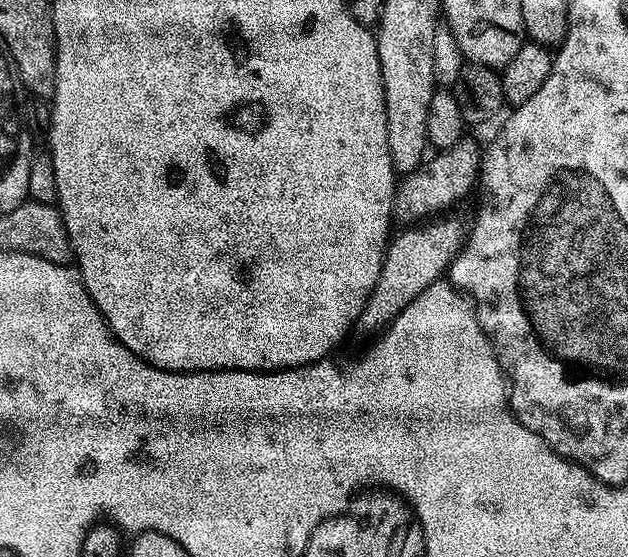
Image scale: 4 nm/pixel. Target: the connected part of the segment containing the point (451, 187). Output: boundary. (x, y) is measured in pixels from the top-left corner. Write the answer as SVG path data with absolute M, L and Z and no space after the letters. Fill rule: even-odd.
M467 134L456 142L456 146L435 151L423 163L421 168L415 172L403 175L396 188L396 208L399 213L410 218L426 218L431 214L438 214L451 209L456 200L462 199L468 192L472 191L480 180L480 169L482 166L483 149ZM431 159L431 160L430 160Z

